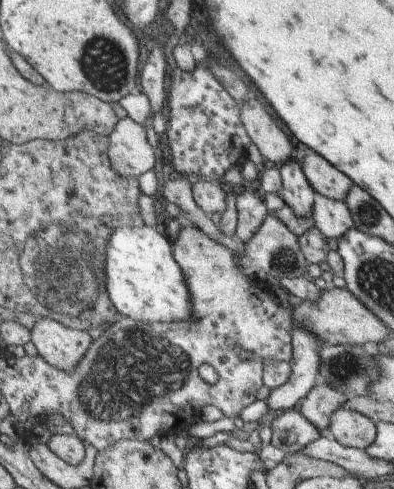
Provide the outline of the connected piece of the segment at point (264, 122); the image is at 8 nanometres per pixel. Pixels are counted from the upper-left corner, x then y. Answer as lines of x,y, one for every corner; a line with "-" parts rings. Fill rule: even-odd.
253,95
241,104
242,124
246,127
253,144
257,146
267,165
281,166
292,159
292,140
268,112
264,102

